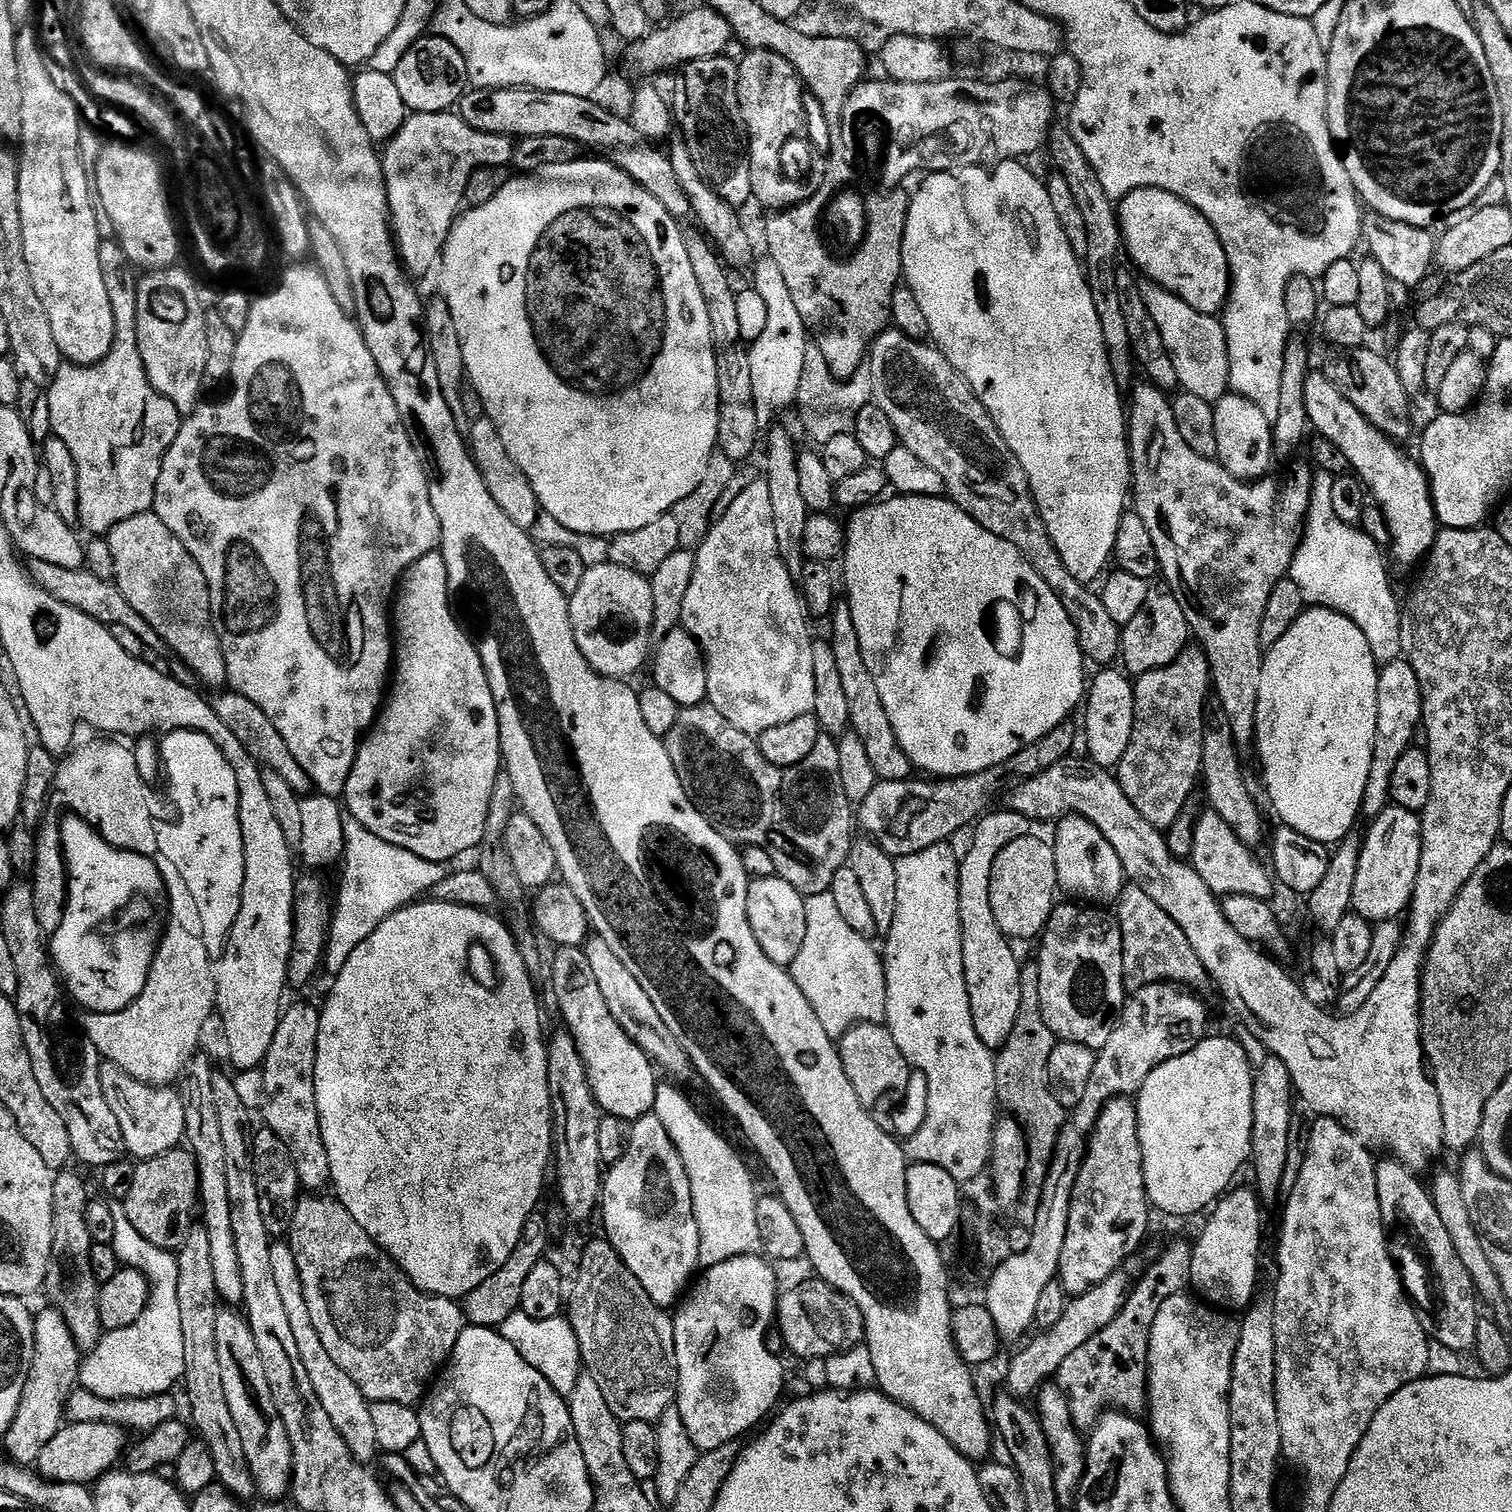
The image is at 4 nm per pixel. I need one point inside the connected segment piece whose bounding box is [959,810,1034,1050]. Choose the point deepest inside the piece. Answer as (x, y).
(992, 969)

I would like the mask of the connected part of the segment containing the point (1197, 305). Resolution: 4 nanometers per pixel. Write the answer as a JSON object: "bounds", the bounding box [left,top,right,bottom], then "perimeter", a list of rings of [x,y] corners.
{"bounds":[1118,188,1230,316],"perimeter":[[[1139,188],[1119,201],[1118,215],[1123,251],[1148,275],[1145,277],[1151,283],[1170,290],[1170,294],[1182,298],[1186,306],[1194,306],[1194,310],[1202,314],[1216,316],[1223,313],[1230,295],[1230,273],[1226,250],[1214,226],[1210,226],[1210,222],[1197,208],[1166,190]]]}

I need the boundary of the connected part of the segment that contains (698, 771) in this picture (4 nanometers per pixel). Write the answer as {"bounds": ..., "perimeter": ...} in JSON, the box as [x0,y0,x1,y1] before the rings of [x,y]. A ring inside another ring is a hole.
{"bounds":[663,702,854,897],"perimeter":[[[705,702],[703,704],[695,704],[689,708],[681,708],[678,718],[674,721],[674,726],[670,730],[670,734],[663,737],[663,741],[666,750],[670,754],[670,762],[682,782],[684,791],[688,793],[689,800],[704,813],[706,819],[724,837],[737,846],[764,848],[766,854],[770,854],[770,858],[774,862],[776,875],[781,876],[786,882],[790,882],[790,886],[794,886],[794,890],[798,890],[804,897],[822,894],[831,889],[832,883],[834,882],[834,874],[838,874],[838,870],[846,867],[848,855],[854,843],[854,835],[852,836],[852,826],[854,828],[854,805],[847,800],[845,787],[842,786],[841,763],[838,762],[839,746],[831,735],[821,734],[818,742],[814,746],[814,750],[810,750],[810,754],[802,762],[798,762],[789,768],[779,768],[770,762],[766,762],[766,758],[762,758],[762,750],[760,749],[759,743],[753,737],[747,736],[742,730],[738,730],[738,726],[730,726],[730,722],[726,722],[726,718],[722,718],[722,714],[718,714],[718,710],[714,705]]]}

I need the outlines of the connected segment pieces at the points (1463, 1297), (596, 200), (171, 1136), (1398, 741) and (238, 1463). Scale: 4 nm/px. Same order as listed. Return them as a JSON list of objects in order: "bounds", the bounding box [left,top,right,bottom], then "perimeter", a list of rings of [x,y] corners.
[{"bounds":[1376,1158,1482,1353],"perimeter":[[[1380,1158],[1376,1160],[1376,1181],[1378,1182],[1378,1202],[1385,1221],[1397,1220],[1402,1227],[1420,1243],[1428,1264],[1432,1267],[1432,1276],[1436,1279],[1436,1288],[1440,1291],[1440,1309],[1436,1312],[1435,1343],[1447,1346],[1455,1352],[1471,1353],[1478,1338],[1478,1322],[1482,1318],[1482,1304],[1476,1294],[1476,1287],[1462,1261],[1458,1258],[1454,1241],[1450,1239],[1438,1210],[1434,1210],[1432,1193],[1419,1180],[1417,1173],[1400,1160]]]},{"bounds":[438,158,718,538],"perimeter":[[[581,158],[558,166],[546,166],[541,172],[517,175],[515,177],[517,180],[505,179],[501,183],[498,194],[494,194],[490,202],[477,208],[468,208],[463,214],[457,216],[448,240],[444,243],[444,255],[438,273],[440,272],[440,280],[444,283],[443,298],[454,314],[454,327],[458,329],[458,338],[462,338],[462,358],[467,379],[481,396],[485,417],[492,420],[494,426],[498,426],[498,434],[506,446],[506,454],[514,458],[518,470],[522,470],[530,486],[534,486],[534,494],[538,498],[541,509],[549,512],[554,518],[558,518],[558,522],[562,522],[566,530],[574,530],[578,534],[611,538],[620,532],[642,530],[642,526],[654,522],[654,518],[669,515],[676,504],[682,502],[682,498],[698,490],[698,482],[702,482],[702,474],[706,474],[706,466],[710,466],[710,458],[718,448],[718,366],[714,358],[714,342],[710,334],[710,314],[706,314],[706,301],[702,299],[702,289],[694,278],[690,257],[686,254],[685,233],[680,232],[681,225],[668,213],[666,206],[662,206],[662,202],[654,198],[654,194],[638,186],[638,182],[634,182],[634,178],[630,178],[622,169],[614,167],[603,158],[592,159],[596,160]]]},{"bounds":[100,1062,186,1161],"perimeter":[[[107,1062],[100,1065],[100,1077],[102,1094],[110,1110],[114,1110],[118,1126],[122,1126],[122,1138],[129,1157],[137,1161],[149,1160],[181,1147],[186,1130],[186,1110],[182,1110],[182,1098],[175,1087],[143,1084],[123,1072],[117,1064]]]},{"bounds":[1363,658,1424,818],"perimeter":[[[1401,658],[1383,665],[1378,678],[1378,726],[1374,734],[1374,754],[1370,762],[1370,778],[1366,778],[1366,794],[1364,795],[1363,815],[1375,818],[1389,807],[1392,795],[1392,779],[1394,766],[1398,766],[1398,758],[1413,747],[1412,740],[1422,728],[1424,719],[1424,703],[1422,690],[1418,686],[1418,674],[1414,666]]]},{"bounds":[176,1226,257,1502],"perimeter":[[[203,1226],[183,1237],[176,1258],[178,1266],[178,1302],[182,1313],[182,1338],[186,1345],[186,1366],[183,1387],[188,1387],[188,1404],[192,1407],[190,1424],[198,1431],[214,1458],[216,1479],[230,1494],[241,1502],[248,1502],[257,1495],[254,1474],[250,1472],[250,1462],[246,1462],[246,1449],[238,1435],[238,1426],[230,1415],[230,1405],[226,1403],[226,1389],[222,1383],[222,1369],[218,1363],[218,1341],[214,1333],[218,1326],[218,1314],[222,1301],[218,1286],[214,1282],[214,1262],[210,1255],[210,1238]]]}]

